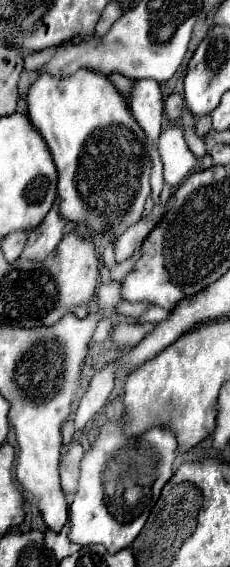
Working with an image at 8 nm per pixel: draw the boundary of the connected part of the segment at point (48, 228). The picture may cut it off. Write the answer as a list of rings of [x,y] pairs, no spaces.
[[[55,200],[49,214],[45,216],[45,220],[35,228],[35,232],[31,232],[31,240],[27,240],[27,248],[23,250],[21,256],[33,258],[33,260],[43,260],[61,242],[65,224],[67,224],[67,220],[59,214],[59,202]]]

